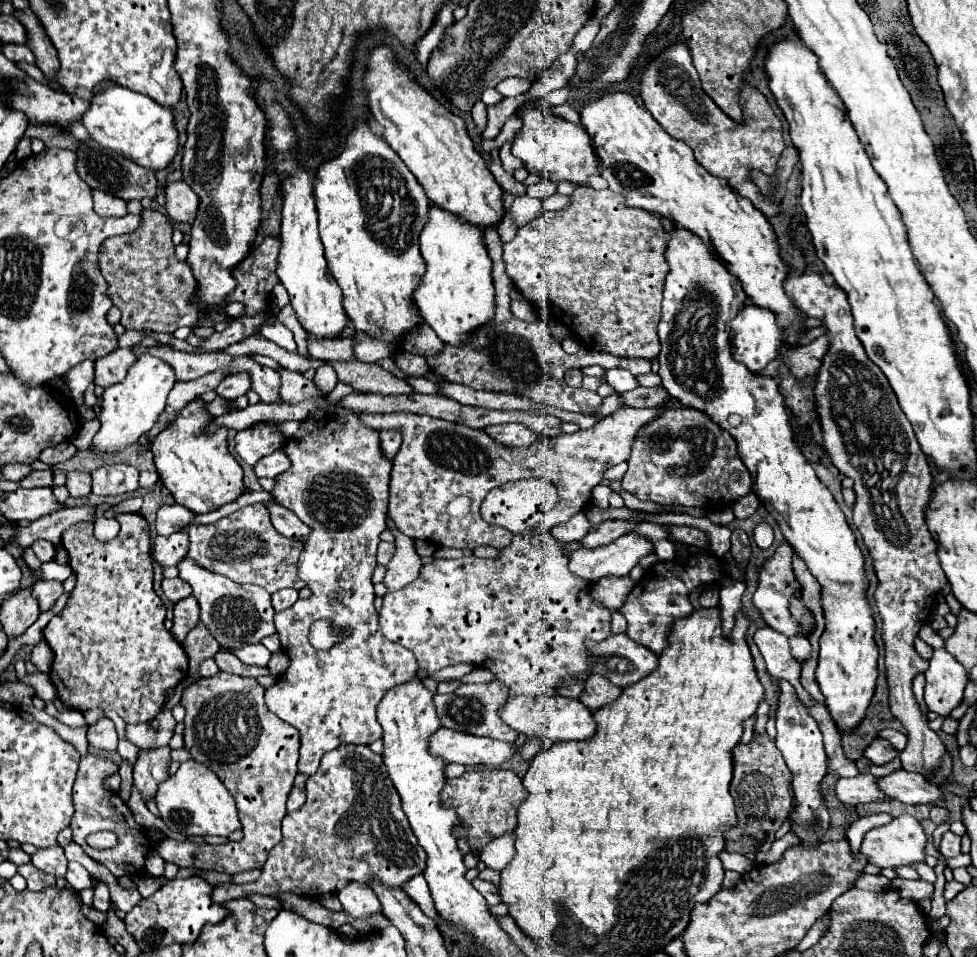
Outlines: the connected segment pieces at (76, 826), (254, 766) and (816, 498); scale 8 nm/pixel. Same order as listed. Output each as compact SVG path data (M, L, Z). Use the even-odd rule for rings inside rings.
M87 754L87 756L81 758L77 778L75 778L75 784L73 784L73 806L75 806L75 814L71 818L73 842L77 842L89 858L93 858L95 862L107 866L115 878L137 876L145 868L145 856L147 856L147 852L153 850L153 842L151 842L149 834L145 834L145 830L137 822L133 822L131 810L119 798L119 794L105 790L105 786L103 786L105 778L109 778L115 772L117 772L117 764L107 760L107 758L99 758L95 754ZM99 830L115 832L119 836L119 844L109 848L109 850L91 848L85 842L85 838L87 838L87 834L99 832Z
M227 672L201 678L183 690L179 704L185 708L185 748L193 760L209 766L233 794L243 824L243 838L217 846L165 838L157 846L157 854L165 862L173 862L179 868L237 874L261 868L269 850L281 842L281 820L287 814L285 802L297 776L299 732L265 706L263 692L255 678Z
M677 228L671 234L665 256L671 270L665 282L659 322L659 376L663 378L663 388L683 406L705 412L735 438L737 452L751 470L755 494L781 526L785 540L819 580L827 626L819 640L817 684L837 730L851 734L871 704L879 656L873 640L875 620L871 618L871 606L865 596L867 578L863 556L855 534L831 492L797 448L777 380L753 374L731 356L729 322L747 300L741 282L727 272L723 262L717 262L701 238L685 228Z

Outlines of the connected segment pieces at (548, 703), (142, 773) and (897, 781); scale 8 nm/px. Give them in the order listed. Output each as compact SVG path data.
M551 696L551 698L509 698L505 706L501 708L499 716L505 720L507 726L511 726L515 732L525 736L537 736L547 738L551 742L569 742L569 740L589 740L597 724L593 720L591 710L581 704L579 700L569 700L563 696Z
M169 746L157 750L139 750L137 762L133 764L133 780L145 800L153 798L157 786L169 778L169 764L171 764L169 752L171 752Z
M897 770L879 780L885 794L897 798L903 804L931 804L943 798L943 790L937 784L927 782L921 774Z

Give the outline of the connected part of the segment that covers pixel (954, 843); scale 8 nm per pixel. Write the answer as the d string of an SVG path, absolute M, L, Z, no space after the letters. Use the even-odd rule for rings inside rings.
M945 832L943 838L941 838L941 844L939 844L939 852L945 856L945 858L953 858L961 852L961 838L955 836L953 832Z

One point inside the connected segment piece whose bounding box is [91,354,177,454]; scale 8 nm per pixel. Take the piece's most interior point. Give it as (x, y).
(129, 409)

